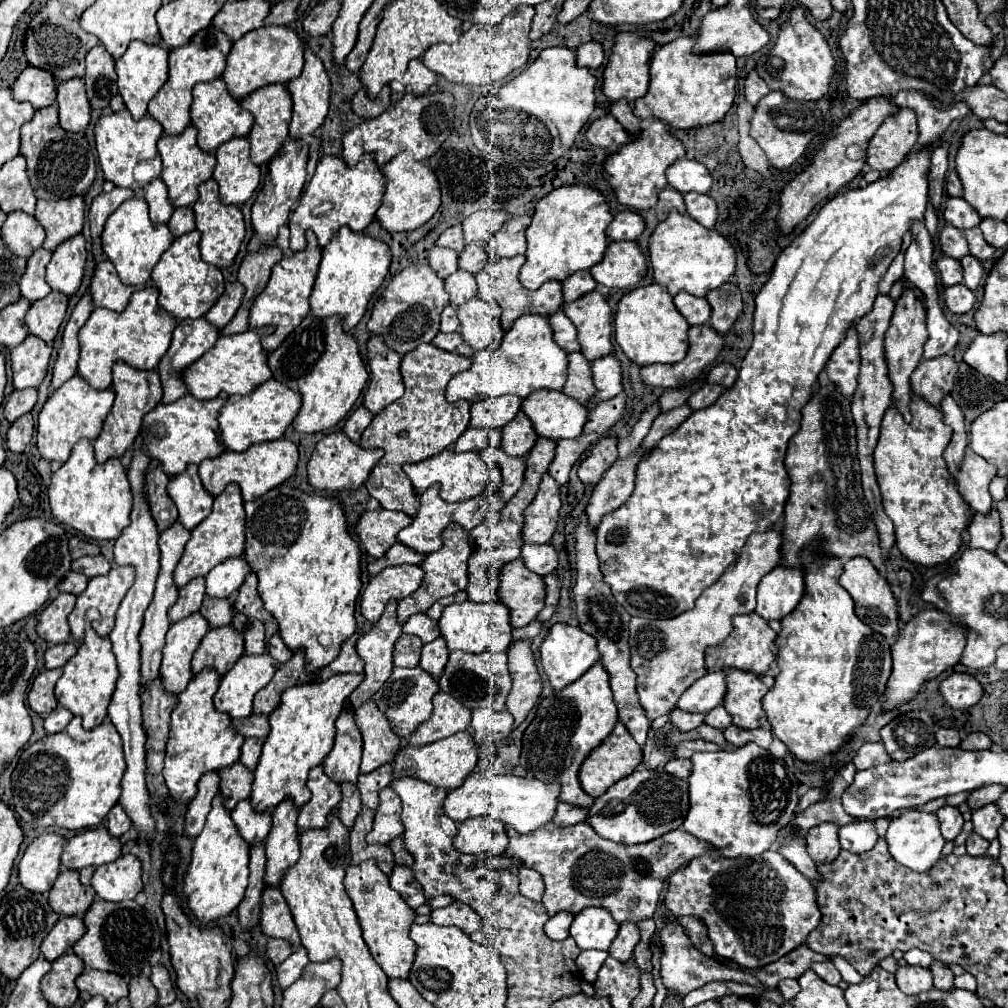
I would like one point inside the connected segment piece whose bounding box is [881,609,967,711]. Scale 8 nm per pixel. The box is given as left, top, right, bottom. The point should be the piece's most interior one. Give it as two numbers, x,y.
931,642

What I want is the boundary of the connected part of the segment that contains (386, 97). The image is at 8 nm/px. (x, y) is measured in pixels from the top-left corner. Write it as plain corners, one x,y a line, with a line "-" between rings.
385,85
375,99
371,99
365,89
359,89
351,105
353,105
353,111
361,117
377,117
391,105
391,89

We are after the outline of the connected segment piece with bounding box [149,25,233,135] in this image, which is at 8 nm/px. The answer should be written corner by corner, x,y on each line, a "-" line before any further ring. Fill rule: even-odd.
209,25
201,29
199,33
195,33
189,43
169,51
169,79
161,87
161,91
149,101
149,115
163,125
165,133
169,135
183,133
183,129
189,125
189,119
191,119
189,117
189,107
193,99
191,89
201,81
213,81
221,77
231,47
233,47
233,41
217,27

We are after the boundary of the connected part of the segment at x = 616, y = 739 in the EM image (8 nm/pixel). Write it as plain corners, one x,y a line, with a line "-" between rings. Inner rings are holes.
617,723
613,733
585,759
585,763
579,771
581,787
585,793
589,793
593,799
597,799
607,791
607,787
615,785
619,779
631,775
641,763
643,763
641,747
635,743
635,739
631,739
631,733
627,731
627,727
623,727
623,723

